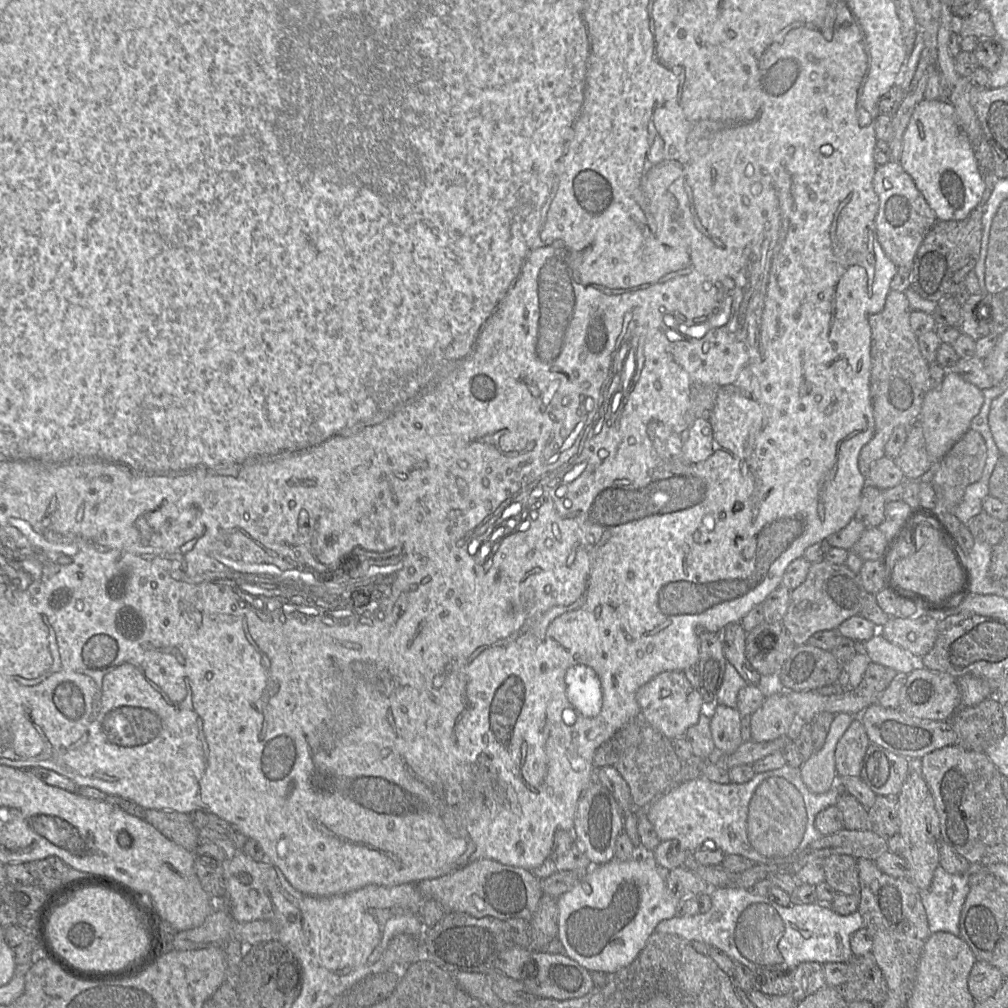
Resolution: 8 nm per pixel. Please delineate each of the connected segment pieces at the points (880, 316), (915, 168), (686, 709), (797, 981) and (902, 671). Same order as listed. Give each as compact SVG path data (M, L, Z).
M890 291L881 312L868 318L871 328L870 393L874 416L874 435L862 448L858 465L865 477L871 465L885 456L885 445L898 426L918 421L922 403L929 391L930 364L922 356L917 337L910 326L911 307L904 292Z
M922 99L914 108L902 139L900 164L914 181L937 220L963 220L981 201L986 185L967 133L957 123L954 108L939 99Z
M664 671L653 677L636 692L640 717L670 740L683 737L686 730L696 724L706 704L698 689L694 688L683 671Z
M803 962L789 972L790 995L795 1002L801 1002L807 996L815 993L826 985L823 964L818 962Z
M880 632L866 641L866 655L871 662L892 668L899 675L908 675L919 666L907 651L888 641Z

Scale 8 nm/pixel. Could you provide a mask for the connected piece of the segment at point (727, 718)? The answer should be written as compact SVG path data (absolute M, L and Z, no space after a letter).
M715 703L711 709L710 730L719 754L733 753L742 743L741 714L737 708Z

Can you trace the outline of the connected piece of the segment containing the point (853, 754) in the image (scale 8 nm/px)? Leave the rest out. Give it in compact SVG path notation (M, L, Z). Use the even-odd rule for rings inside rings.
M854 716L835 748L838 777L859 776L861 761L870 743L860 716Z

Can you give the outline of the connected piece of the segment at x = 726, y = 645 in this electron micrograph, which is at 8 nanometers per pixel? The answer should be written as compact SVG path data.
M730 623L717 632L717 634L722 642L726 661L735 667L747 685L760 685L766 681L752 667L745 656L746 632L740 623Z

